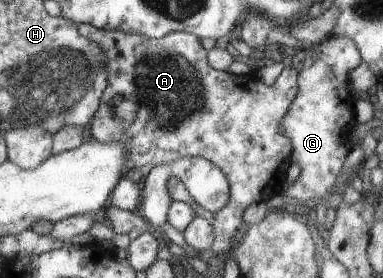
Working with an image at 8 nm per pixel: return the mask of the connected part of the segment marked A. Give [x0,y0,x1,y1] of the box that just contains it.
[77,23,297,255]

